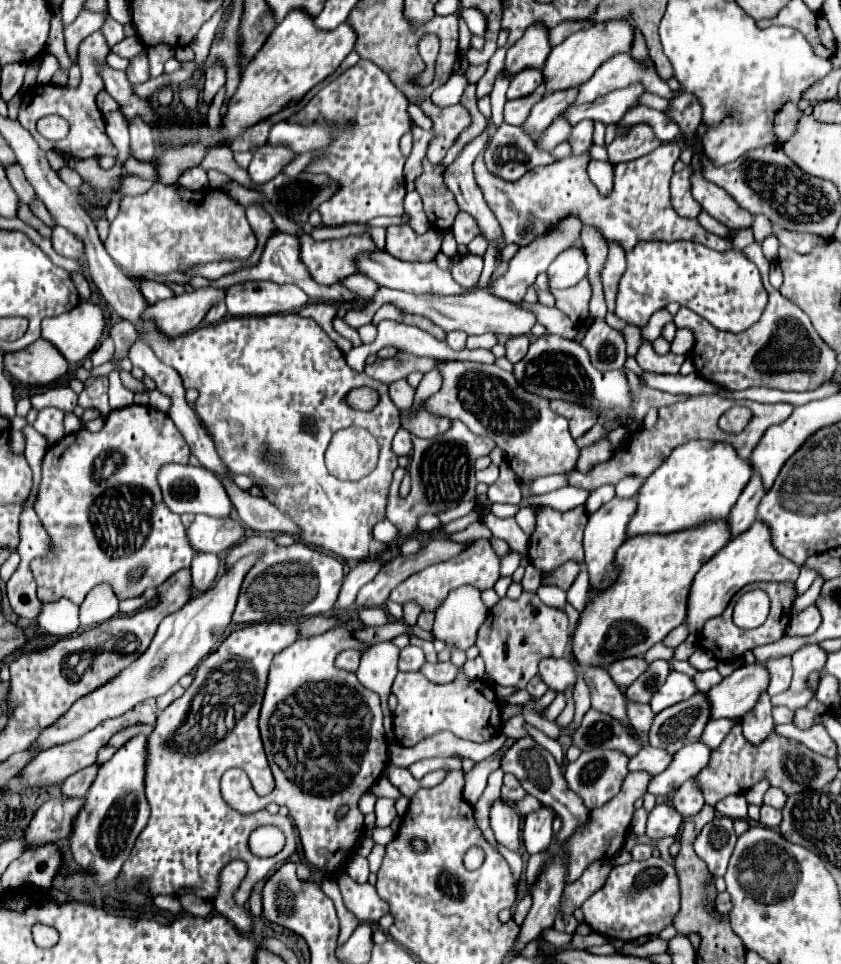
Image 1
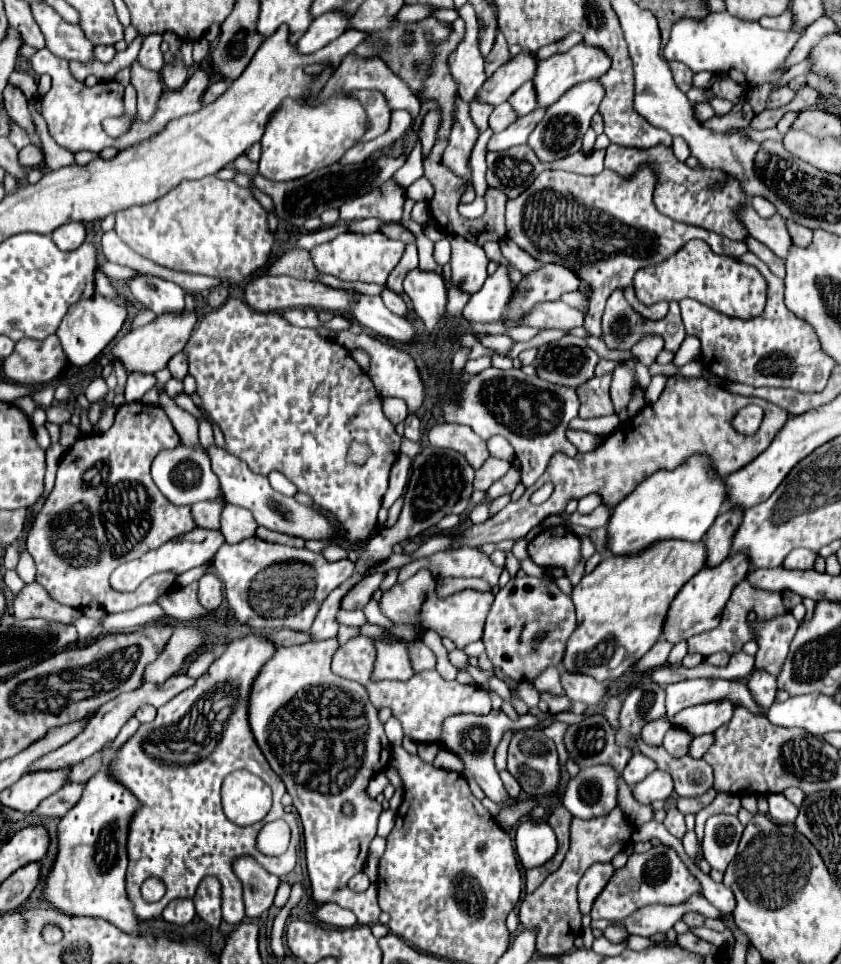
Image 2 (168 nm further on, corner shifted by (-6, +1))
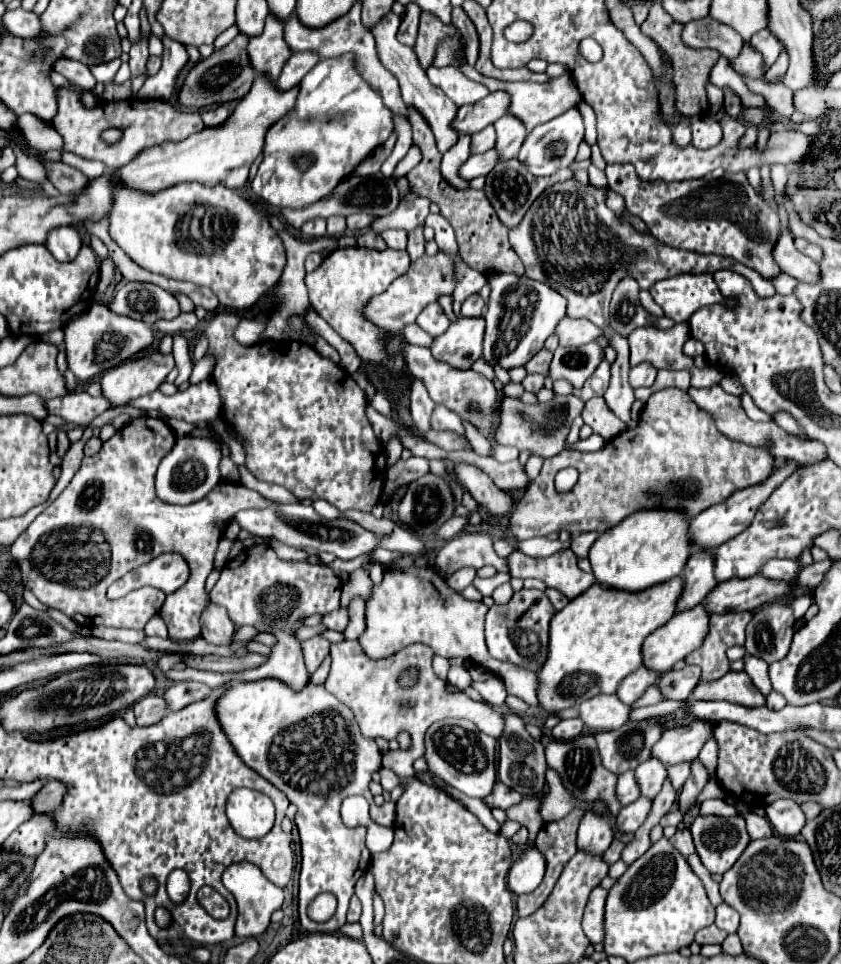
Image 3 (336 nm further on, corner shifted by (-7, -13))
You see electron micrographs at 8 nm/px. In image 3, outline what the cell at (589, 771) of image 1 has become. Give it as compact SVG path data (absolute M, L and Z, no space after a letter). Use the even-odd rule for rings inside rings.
M587 810L579 824L577 846L579 850L587 850L591 854L603 854L613 842L613 832L607 820L593 810Z

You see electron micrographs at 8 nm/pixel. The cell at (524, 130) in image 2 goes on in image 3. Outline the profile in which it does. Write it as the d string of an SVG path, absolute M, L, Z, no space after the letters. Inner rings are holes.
M495 148L493 150L487 150L483 154L475 154L471 156L459 170L461 178L465 180L471 180L471 178L477 178L477 176L487 176L493 166L499 162L499 154L495 154Z

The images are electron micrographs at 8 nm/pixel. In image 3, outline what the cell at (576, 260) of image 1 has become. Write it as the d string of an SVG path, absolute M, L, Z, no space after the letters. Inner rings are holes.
M501 274L497 278L491 278L489 284L491 284L491 296L489 296L487 310L485 310L487 328L485 328L485 340L483 340L483 358L489 364L497 362L503 368L523 366L535 352L539 352L543 348L543 342L555 332L555 326L565 316L567 300L557 290L553 290L551 286L547 286L543 282L535 282L527 276L517 278L515 274Z

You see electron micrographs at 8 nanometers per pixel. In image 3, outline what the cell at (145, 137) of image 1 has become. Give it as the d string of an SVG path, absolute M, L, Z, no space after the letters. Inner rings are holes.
M141 36L141 40L131 46L131 52L129 52L129 66L131 66L131 80L137 78L137 76L143 76L147 74L145 70L145 64L147 64L147 58L149 58L149 52L147 52L147 40Z

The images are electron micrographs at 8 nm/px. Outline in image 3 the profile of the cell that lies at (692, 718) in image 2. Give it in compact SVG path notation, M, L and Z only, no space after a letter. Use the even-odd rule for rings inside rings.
M693 720L683 726L675 726L671 730L665 730L661 740L653 746L653 756L657 756L665 766L695 760L705 742L713 734L711 722Z

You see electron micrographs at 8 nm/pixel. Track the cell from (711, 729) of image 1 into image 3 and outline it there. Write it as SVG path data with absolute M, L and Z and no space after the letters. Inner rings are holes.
M681 762L681 764L675 764L675 766L667 768L667 778L671 780L675 790L681 790L681 786L689 778L689 774L691 774L691 762Z

